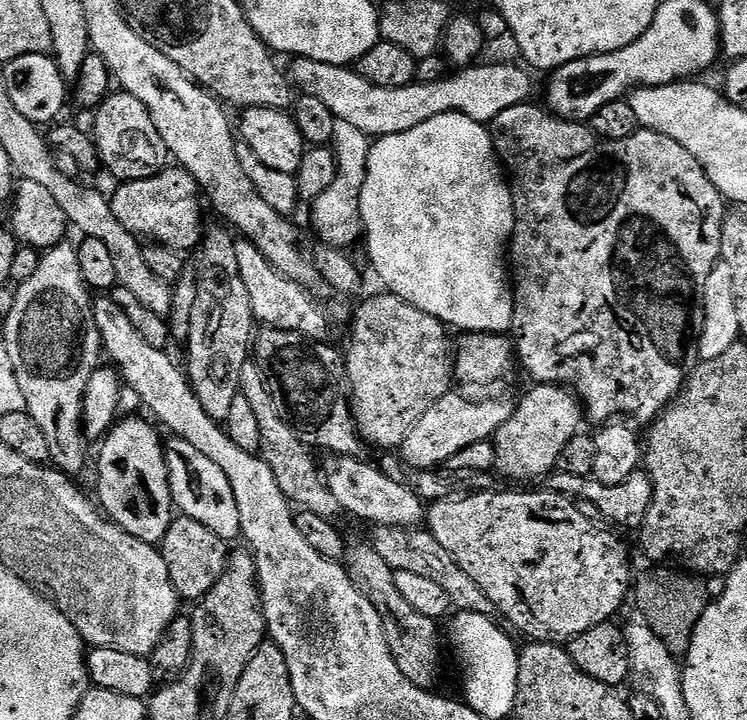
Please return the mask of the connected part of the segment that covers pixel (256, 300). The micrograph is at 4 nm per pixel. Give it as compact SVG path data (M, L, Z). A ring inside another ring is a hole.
M237 243L236 253L242 283L246 286L246 294L250 294L253 321L260 323L261 320L264 328L297 332L313 342L324 342L329 339L327 318L312 305L311 298L304 293L305 289L301 285L282 275L253 244Z

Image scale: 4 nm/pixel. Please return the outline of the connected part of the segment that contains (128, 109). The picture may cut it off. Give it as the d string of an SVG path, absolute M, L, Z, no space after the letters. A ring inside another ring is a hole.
M113 91L95 109L94 116L96 121L90 132L96 141L96 152L105 173L108 171L110 175L117 176L117 181L123 182L150 178L165 168L169 159L168 148L162 142L162 134L158 134L158 126L154 126L154 118L150 118L150 110L146 110L134 94Z

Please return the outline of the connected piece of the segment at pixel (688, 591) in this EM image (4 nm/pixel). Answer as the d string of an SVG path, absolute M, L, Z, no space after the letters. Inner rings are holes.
M660 564L637 575L632 598L633 601L636 600L636 606L643 615L641 616L643 621L662 638L672 656L677 658L686 656L692 641L693 630L710 603L711 597L707 592L705 581L695 573Z

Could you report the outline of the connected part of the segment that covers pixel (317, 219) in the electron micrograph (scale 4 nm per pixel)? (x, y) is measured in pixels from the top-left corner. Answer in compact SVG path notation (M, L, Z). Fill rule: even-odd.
M336 118L332 149L338 162L337 174L327 190L312 202L312 226L320 234L325 247L346 250L363 233L361 192L369 166L370 138L350 122Z

